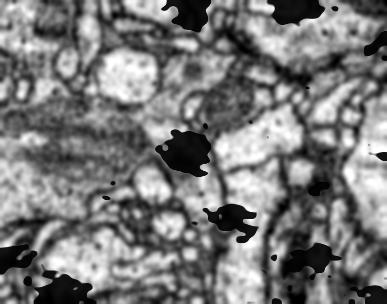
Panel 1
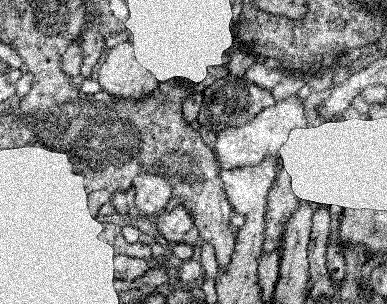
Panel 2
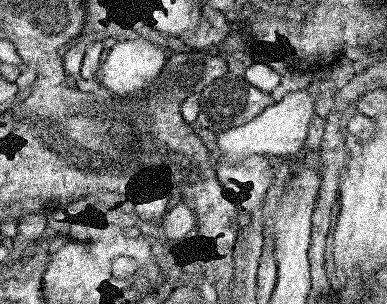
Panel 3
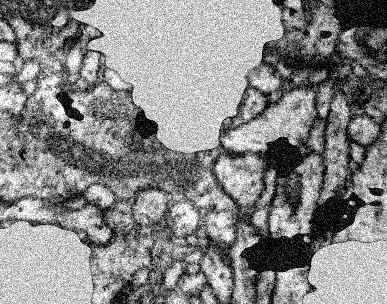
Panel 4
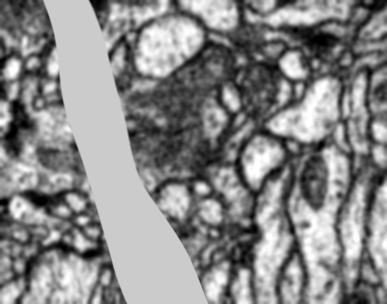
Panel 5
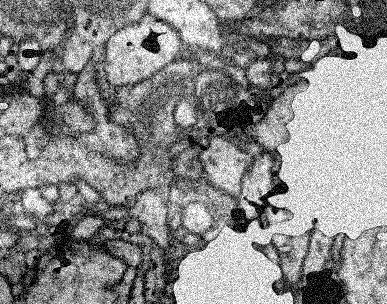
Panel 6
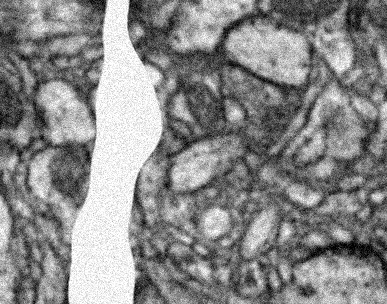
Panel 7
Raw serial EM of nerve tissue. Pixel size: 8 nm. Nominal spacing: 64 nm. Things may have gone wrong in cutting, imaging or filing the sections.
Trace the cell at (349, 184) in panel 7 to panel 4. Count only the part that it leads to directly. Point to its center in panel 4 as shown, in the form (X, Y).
(104, 198)

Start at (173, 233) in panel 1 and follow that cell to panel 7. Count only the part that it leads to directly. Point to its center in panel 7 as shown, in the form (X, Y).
(213, 222)

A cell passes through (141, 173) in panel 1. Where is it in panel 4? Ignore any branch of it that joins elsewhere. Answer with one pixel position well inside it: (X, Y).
(150, 207)

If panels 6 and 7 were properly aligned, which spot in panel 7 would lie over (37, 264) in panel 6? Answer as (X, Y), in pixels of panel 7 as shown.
(384, 268)

